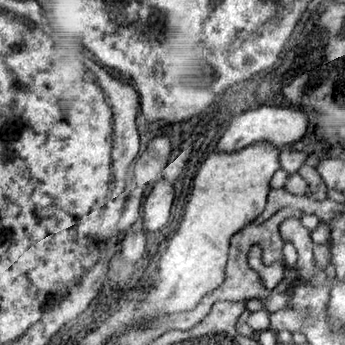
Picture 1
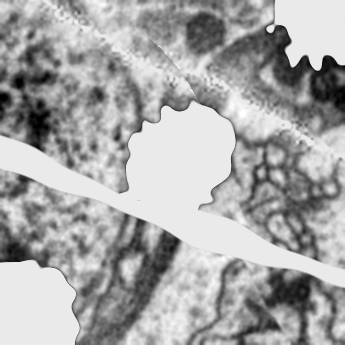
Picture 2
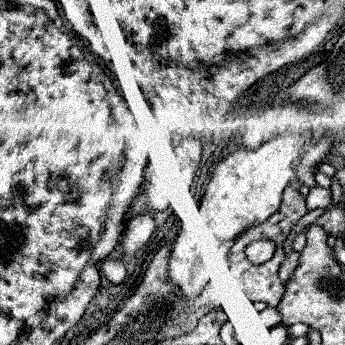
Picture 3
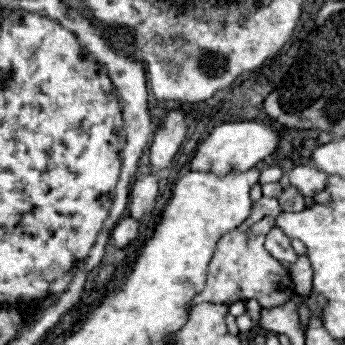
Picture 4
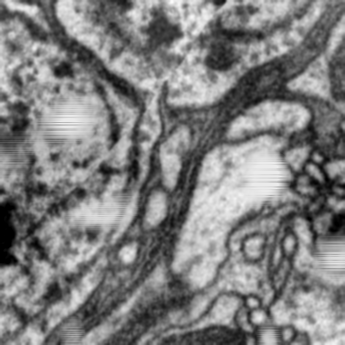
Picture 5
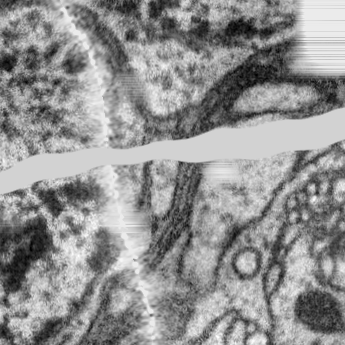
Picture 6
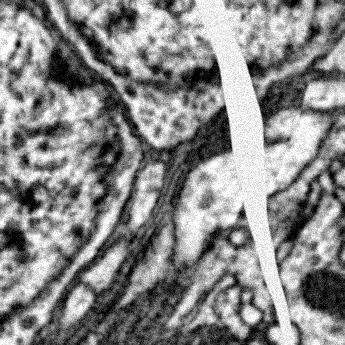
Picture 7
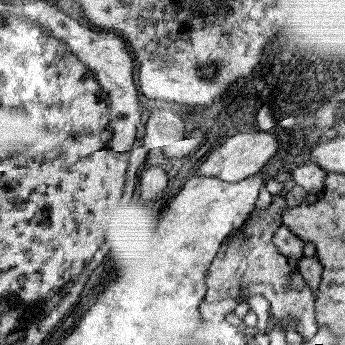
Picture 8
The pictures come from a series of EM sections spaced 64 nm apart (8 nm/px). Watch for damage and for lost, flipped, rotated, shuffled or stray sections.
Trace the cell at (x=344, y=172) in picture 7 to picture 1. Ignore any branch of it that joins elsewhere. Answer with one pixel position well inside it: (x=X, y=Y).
(x=296, y=185)

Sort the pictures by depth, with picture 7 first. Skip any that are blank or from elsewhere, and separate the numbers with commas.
7, 6, 3, 5, 1, 2, 4, 8

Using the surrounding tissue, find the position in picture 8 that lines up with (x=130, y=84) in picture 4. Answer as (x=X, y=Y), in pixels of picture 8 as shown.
(x=119, y=87)

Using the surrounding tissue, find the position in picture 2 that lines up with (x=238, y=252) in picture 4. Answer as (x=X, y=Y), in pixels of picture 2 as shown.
(x=245, y=281)

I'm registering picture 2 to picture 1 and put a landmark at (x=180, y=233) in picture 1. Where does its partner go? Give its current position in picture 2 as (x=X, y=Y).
(x=175, y=269)

